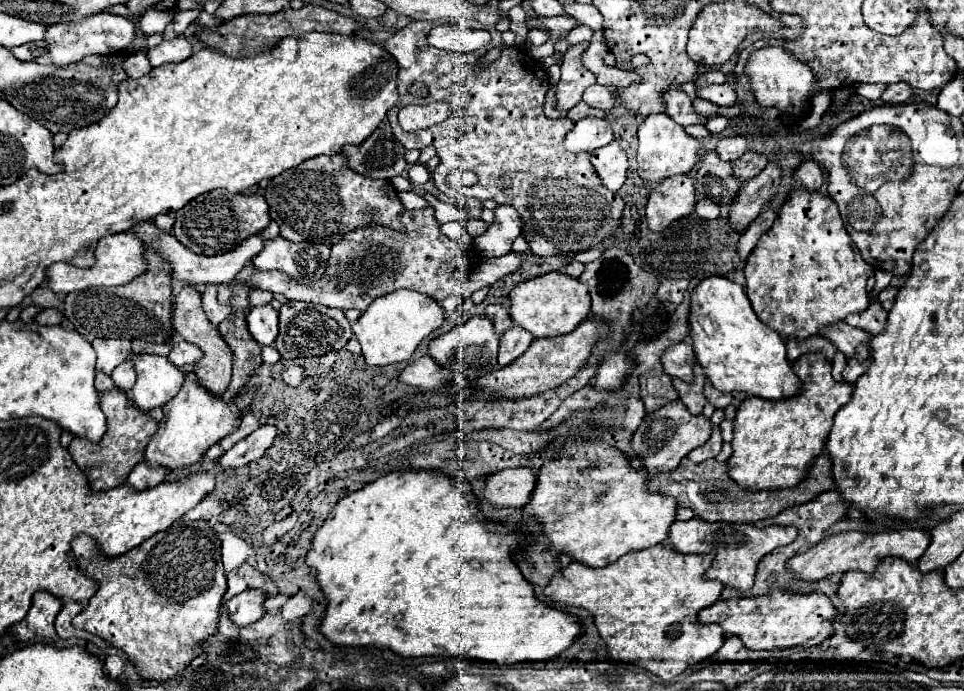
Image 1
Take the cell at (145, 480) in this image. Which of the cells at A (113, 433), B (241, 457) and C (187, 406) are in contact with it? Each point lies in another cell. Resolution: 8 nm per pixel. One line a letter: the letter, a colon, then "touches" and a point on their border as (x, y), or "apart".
A: touches (132, 469)
B: apart
C: touches (155, 467)

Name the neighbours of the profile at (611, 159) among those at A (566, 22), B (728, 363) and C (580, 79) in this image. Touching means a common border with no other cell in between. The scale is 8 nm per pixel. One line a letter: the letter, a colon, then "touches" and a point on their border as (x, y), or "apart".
A: apart
B: apart
C: apart

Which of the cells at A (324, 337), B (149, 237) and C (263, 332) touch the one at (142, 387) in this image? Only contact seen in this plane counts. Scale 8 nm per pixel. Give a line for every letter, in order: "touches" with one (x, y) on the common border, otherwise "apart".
A: apart
B: apart
C: apart

